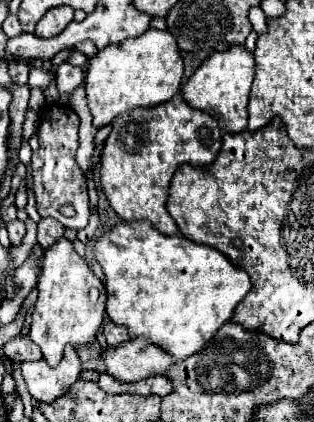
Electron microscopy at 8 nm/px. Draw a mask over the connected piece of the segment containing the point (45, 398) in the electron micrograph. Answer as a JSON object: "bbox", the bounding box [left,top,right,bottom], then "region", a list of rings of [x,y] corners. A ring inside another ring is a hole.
{"bbox":[21,348,81,402],"region":[[[65,348],[63,358],[57,366],[45,364],[45,358],[37,362],[23,362],[21,374],[29,394],[39,402],[53,402],[63,396],[67,388],[79,378],[81,360],[75,348]]]}

